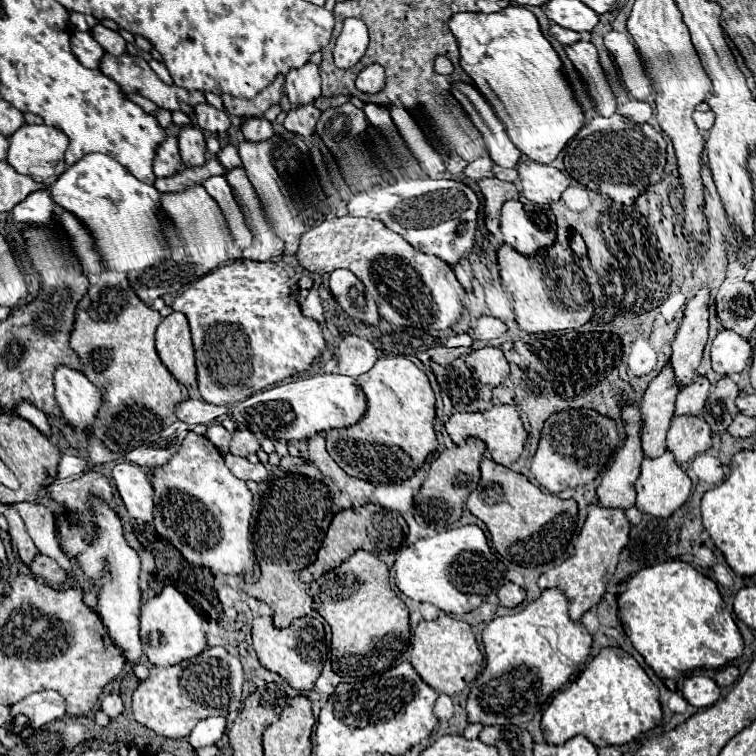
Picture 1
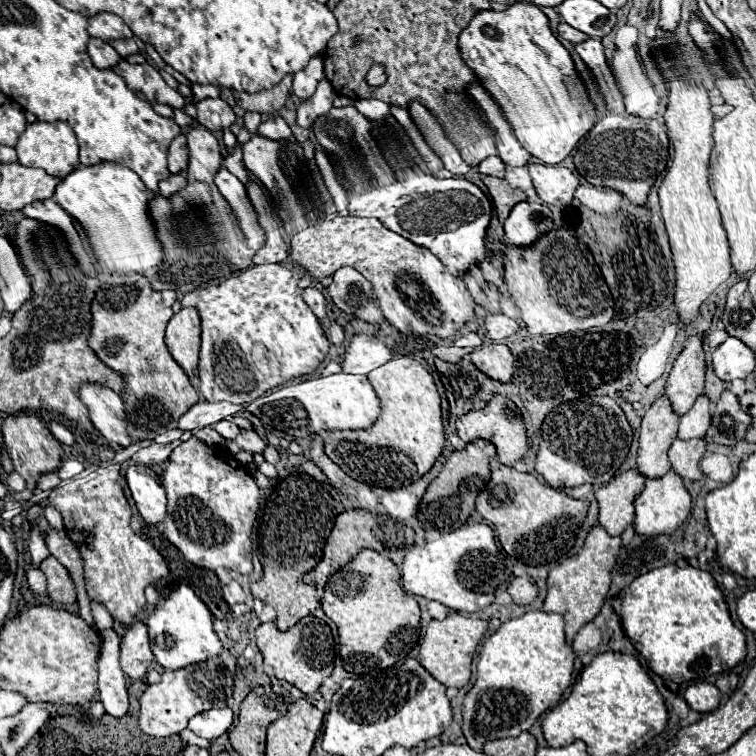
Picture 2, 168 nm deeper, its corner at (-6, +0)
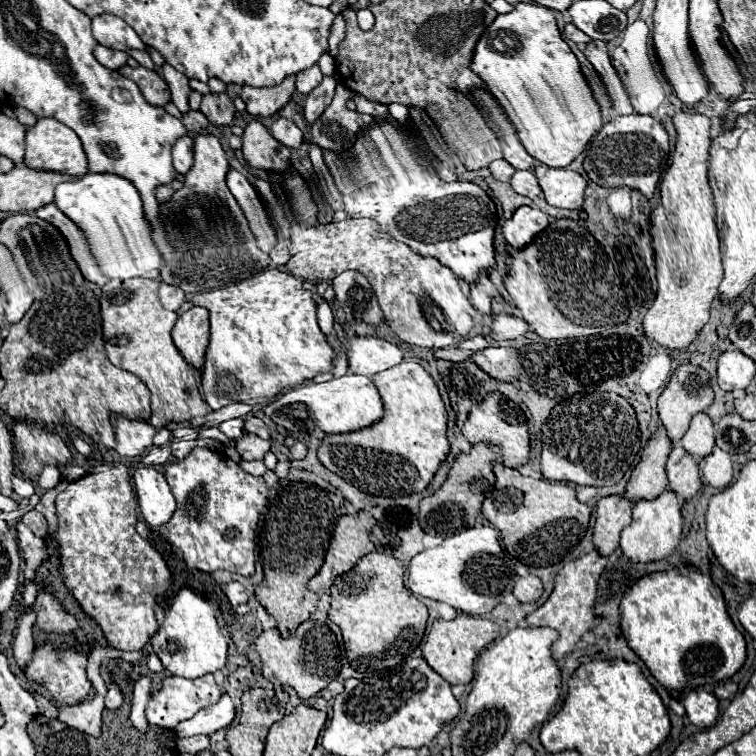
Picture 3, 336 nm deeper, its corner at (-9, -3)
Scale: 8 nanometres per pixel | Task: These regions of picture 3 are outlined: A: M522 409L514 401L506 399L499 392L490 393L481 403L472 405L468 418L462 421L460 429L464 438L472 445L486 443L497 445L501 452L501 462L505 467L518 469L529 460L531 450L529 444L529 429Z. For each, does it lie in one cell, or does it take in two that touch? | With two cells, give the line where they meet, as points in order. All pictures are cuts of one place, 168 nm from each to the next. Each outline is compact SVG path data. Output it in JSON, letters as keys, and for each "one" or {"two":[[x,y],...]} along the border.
{"A":"one"}

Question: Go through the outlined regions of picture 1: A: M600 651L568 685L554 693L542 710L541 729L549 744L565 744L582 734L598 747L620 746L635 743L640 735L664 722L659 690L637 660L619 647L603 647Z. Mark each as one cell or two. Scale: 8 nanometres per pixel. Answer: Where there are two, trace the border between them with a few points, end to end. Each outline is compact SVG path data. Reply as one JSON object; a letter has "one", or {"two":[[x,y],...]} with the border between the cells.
{"A":"one"}

